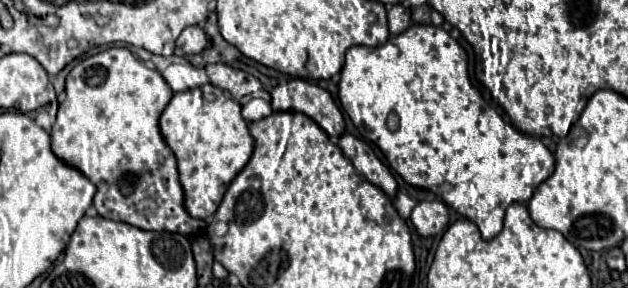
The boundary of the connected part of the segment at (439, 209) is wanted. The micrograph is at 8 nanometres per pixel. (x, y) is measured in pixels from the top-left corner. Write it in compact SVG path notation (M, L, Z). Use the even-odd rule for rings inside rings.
M440 200L420 202L412 210L410 220L420 236L436 236L448 228L448 222L450 222L448 206Z

